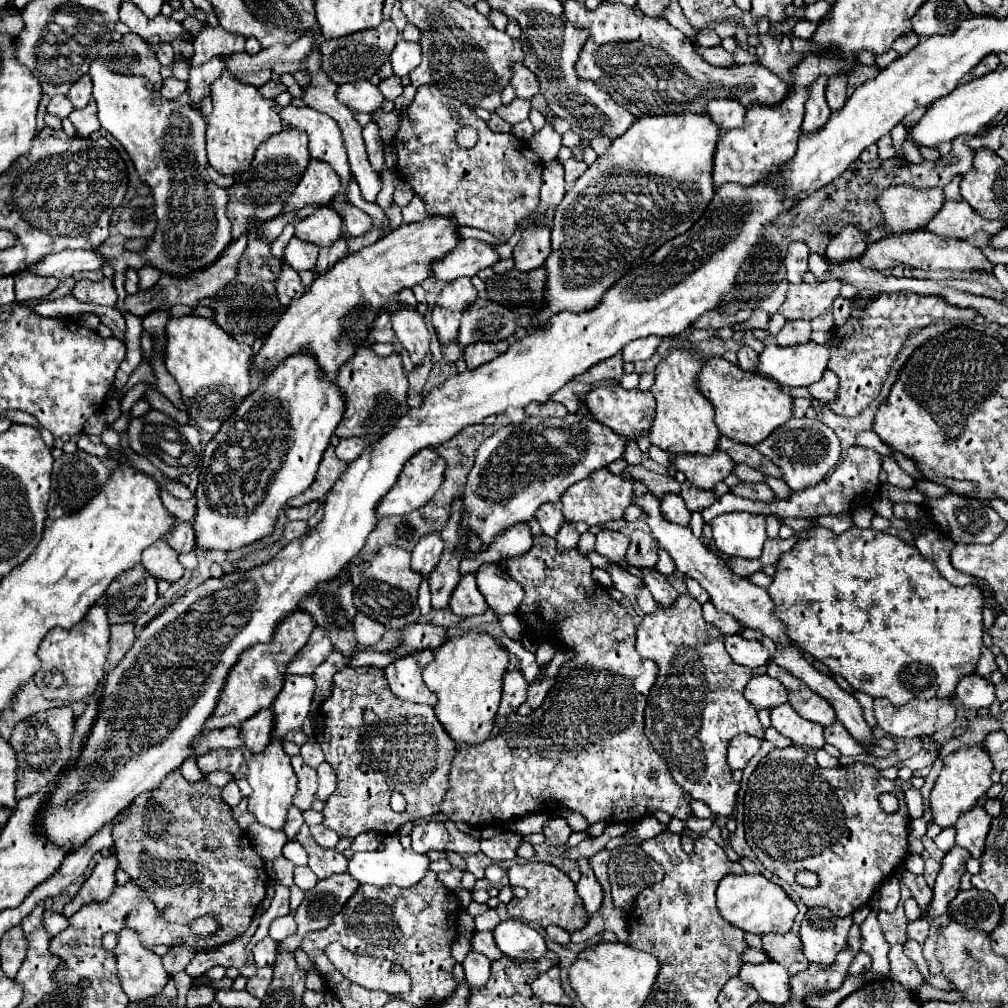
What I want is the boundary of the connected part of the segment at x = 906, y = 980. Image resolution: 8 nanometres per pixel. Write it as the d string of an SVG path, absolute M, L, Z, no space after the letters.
M892 945L888 951L888 959L890 959L890 979L902 983L910 991L916 991L920 985L926 985L916 965L904 955L902 945Z

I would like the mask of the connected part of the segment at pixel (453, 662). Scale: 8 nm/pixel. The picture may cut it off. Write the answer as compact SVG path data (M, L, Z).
M468 631L460 637L450 637L440 645L434 661L426 665L422 675L428 689L438 697L434 711L452 741L478 745L492 735L506 667L508 653L488 633Z

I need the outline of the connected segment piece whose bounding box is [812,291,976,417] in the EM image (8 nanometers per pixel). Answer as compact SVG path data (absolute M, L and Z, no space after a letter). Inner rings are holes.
M910 291L902 293L882 293L866 307L852 305L852 315L846 319L842 327L834 327L832 339L826 343L830 349L828 369L832 369L840 383L834 401L812 401L812 407L820 411L822 407L832 409L836 415L844 417L858 417L880 393L880 387L886 379L888 367L892 365L896 353L900 351L902 343L906 341L912 329L924 327L940 317L948 319L974 319L976 313L970 309L952 307L942 299L916 295Z

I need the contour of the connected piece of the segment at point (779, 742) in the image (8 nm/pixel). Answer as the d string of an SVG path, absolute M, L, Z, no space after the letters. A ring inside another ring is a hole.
M774 727L766 729L766 733L764 733L764 739L766 739L766 741L770 741L774 747L788 747L788 745L792 745L792 741L790 741L788 737L780 735L780 733L778 733Z

